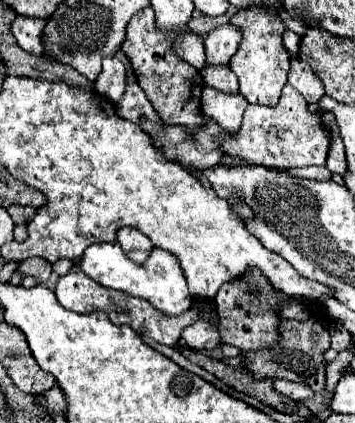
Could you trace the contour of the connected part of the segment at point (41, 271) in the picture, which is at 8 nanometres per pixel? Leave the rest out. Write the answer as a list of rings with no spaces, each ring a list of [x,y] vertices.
[[[38,257],[22,261],[22,263],[18,265],[18,269],[20,269],[22,277],[32,275],[32,277],[38,279],[38,283],[44,283],[44,281],[50,277],[50,273],[52,273],[52,265],[46,263],[46,259],[38,259]]]

